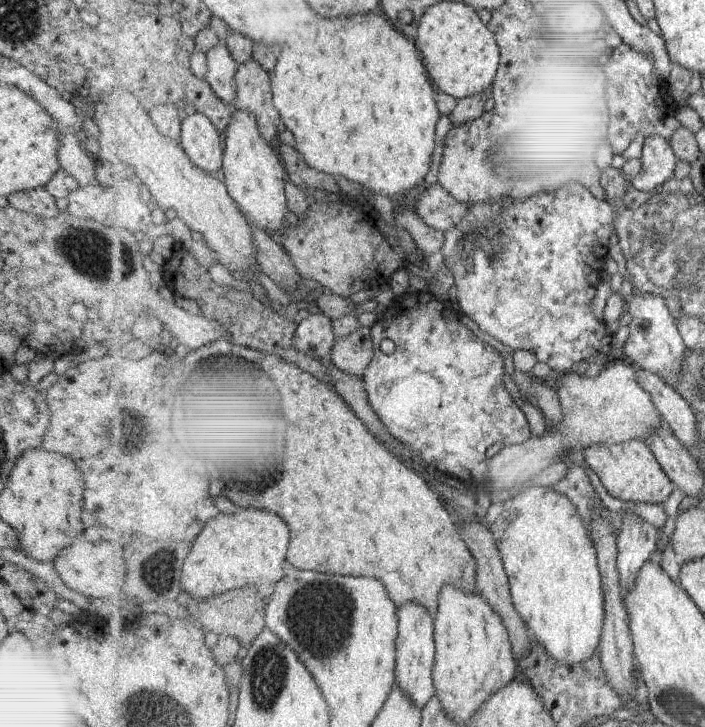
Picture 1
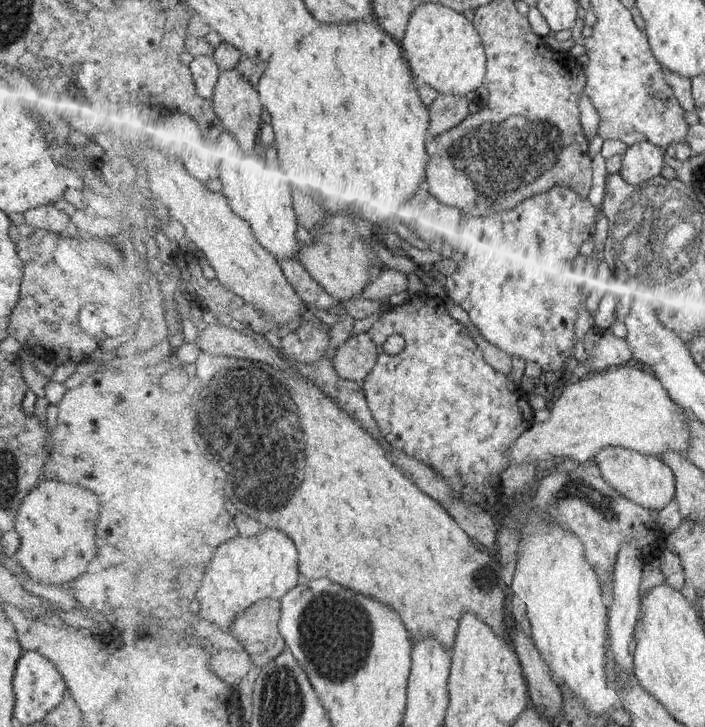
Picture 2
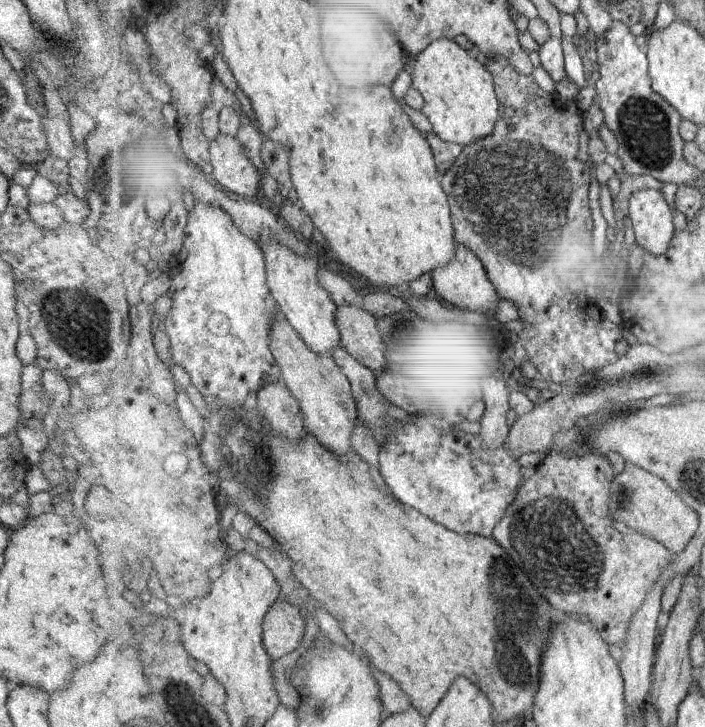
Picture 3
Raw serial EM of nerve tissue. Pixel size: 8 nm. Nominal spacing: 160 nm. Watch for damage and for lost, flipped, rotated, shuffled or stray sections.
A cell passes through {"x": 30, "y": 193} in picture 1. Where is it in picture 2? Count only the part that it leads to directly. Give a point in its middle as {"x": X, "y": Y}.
{"x": 48, "y": 218}

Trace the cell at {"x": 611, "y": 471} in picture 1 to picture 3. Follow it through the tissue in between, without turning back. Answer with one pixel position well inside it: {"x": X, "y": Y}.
{"x": 647, "y": 504}

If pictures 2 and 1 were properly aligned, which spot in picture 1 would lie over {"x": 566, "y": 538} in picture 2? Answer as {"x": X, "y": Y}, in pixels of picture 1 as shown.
{"x": 568, "y": 544}

